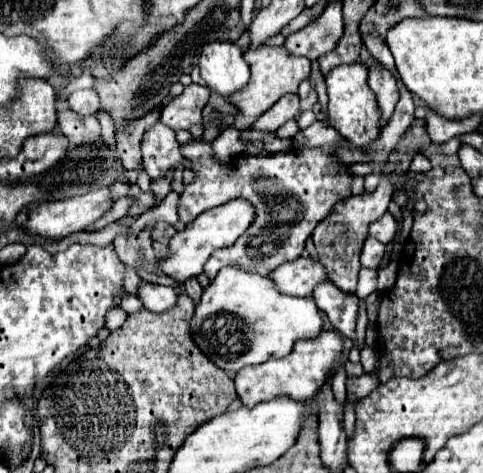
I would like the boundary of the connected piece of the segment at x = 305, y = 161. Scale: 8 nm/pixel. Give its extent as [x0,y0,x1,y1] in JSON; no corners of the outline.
[179,142,351,280]

